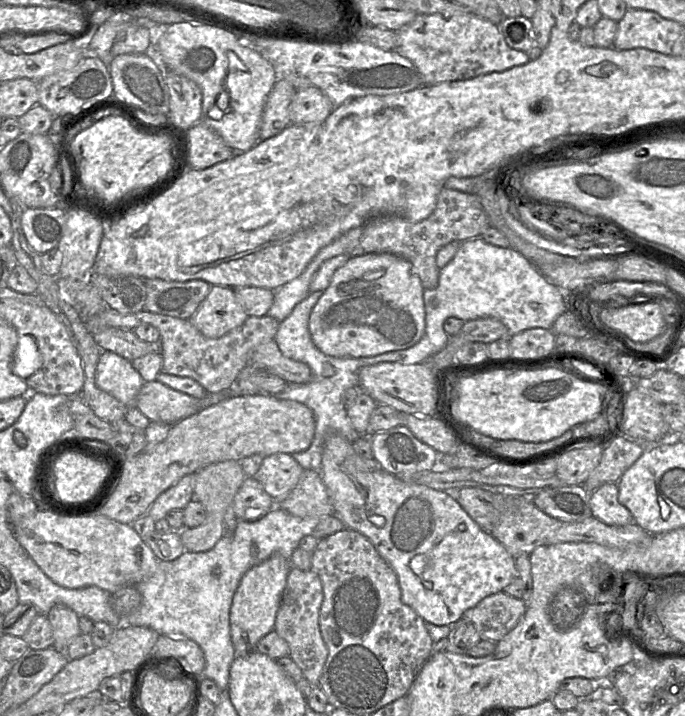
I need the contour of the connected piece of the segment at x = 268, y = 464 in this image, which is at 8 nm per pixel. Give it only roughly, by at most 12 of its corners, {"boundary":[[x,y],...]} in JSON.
{"boundary":[[291,454],[263,458],[254,478],[276,502],[303,471]]}

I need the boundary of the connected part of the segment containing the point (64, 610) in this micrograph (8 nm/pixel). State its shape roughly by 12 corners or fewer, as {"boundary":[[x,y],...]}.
{"boundary":[[55,604],[46,617],[52,647],[65,651],[81,634],[79,616]]}

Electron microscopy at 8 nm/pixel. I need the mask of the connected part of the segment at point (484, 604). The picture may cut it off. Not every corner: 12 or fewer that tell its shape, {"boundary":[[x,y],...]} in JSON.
{"boundary":[[500,591],[466,610],[481,640],[499,642],[525,611]]}

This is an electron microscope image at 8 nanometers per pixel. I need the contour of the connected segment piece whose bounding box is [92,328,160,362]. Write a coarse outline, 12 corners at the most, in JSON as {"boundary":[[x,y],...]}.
{"boundary":[[104,328],[92,337],[101,350],[130,362],[160,352],[130,330]]}

